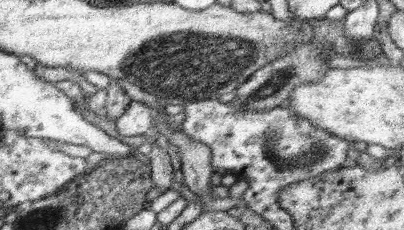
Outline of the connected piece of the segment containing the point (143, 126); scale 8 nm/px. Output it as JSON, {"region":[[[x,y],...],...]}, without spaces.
{"region":[[[132,101],[119,118],[115,119],[118,133],[133,137],[149,132],[155,124],[152,109],[139,101]]]}

